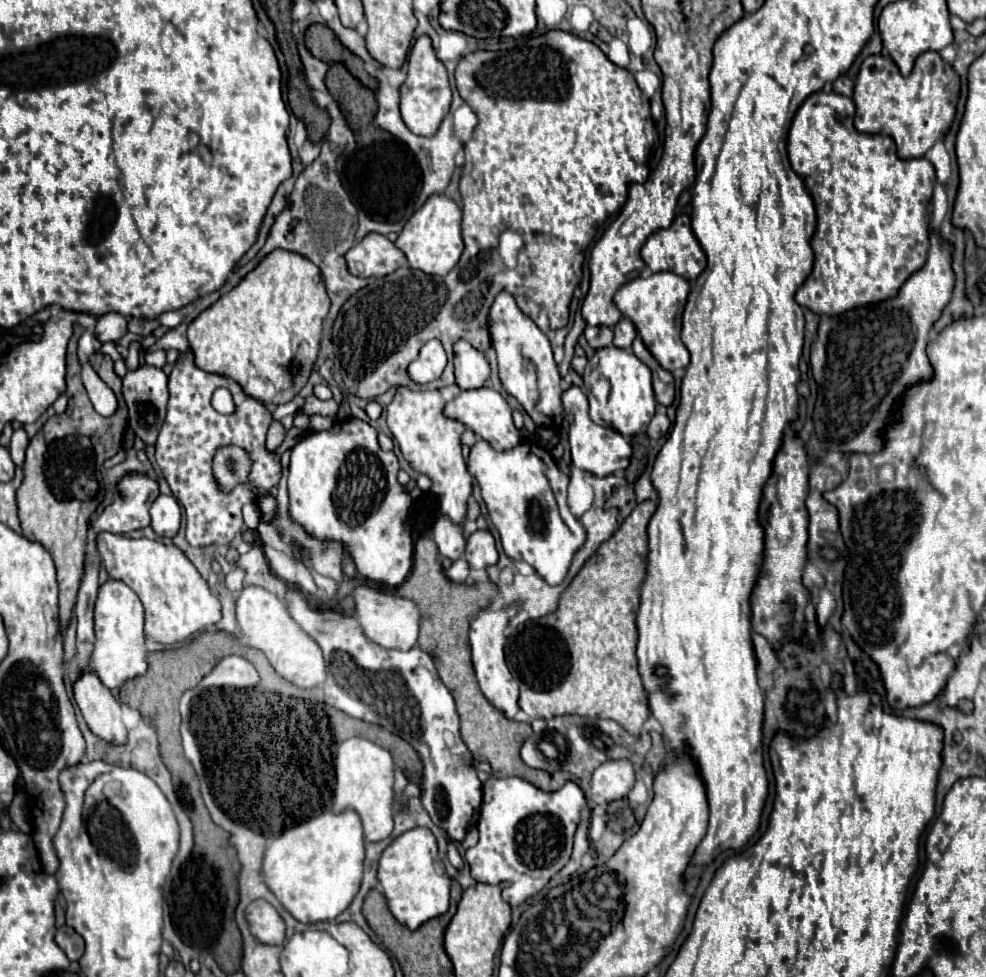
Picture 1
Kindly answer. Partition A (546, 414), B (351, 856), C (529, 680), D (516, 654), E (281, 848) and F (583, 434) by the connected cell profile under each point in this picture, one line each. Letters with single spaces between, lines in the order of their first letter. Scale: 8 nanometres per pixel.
A
B E
C D
F

